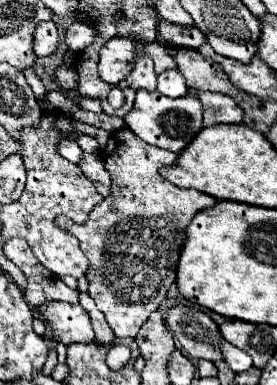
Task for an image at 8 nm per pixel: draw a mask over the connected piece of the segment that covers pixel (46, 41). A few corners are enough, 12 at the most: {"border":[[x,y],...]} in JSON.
{"border":[[52,20],[36,26],[34,54],[48,56],[60,42]]}

